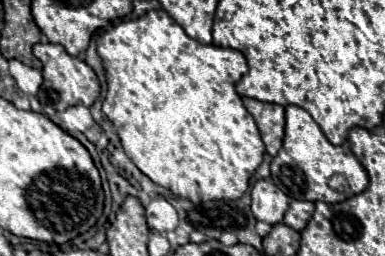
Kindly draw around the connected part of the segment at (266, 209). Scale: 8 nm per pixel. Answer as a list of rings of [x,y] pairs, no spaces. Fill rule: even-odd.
[[[260,179],[252,187],[252,213],[258,221],[276,225],[284,219],[290,199],[270,179]]]

